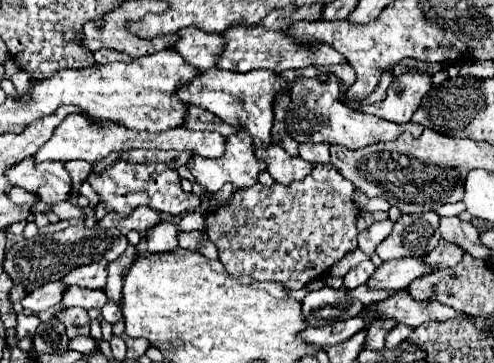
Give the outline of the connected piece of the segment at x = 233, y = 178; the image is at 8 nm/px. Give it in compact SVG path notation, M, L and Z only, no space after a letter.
M238 129L238 135L232 135L228 137L226 141L226 151L222 157L218 159L198 159L198 155L194 155L194 159L188 163L188 169L192 171L194 179L208 189L208 193L216 193L220 191L226 183L232 183L234 187L238 189L246 189L254 183L258 183L258 175L262 171L266 171L266 165L260 161L258 163L258 157L254 155L254 143L252 143L252 137L244 131L244 129Z

